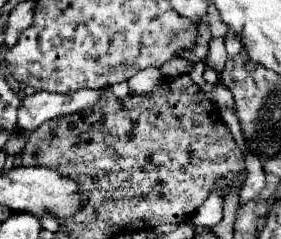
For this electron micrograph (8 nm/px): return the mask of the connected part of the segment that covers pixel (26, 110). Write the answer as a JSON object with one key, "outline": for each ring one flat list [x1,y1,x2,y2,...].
{"outline":[[82,90,70,94,54,94,54,92,36,92,32,96,24,96,18,108,18,128,24,132,32,132,46,120,66,116,72,112,80,112,98,102,100,90]]}

